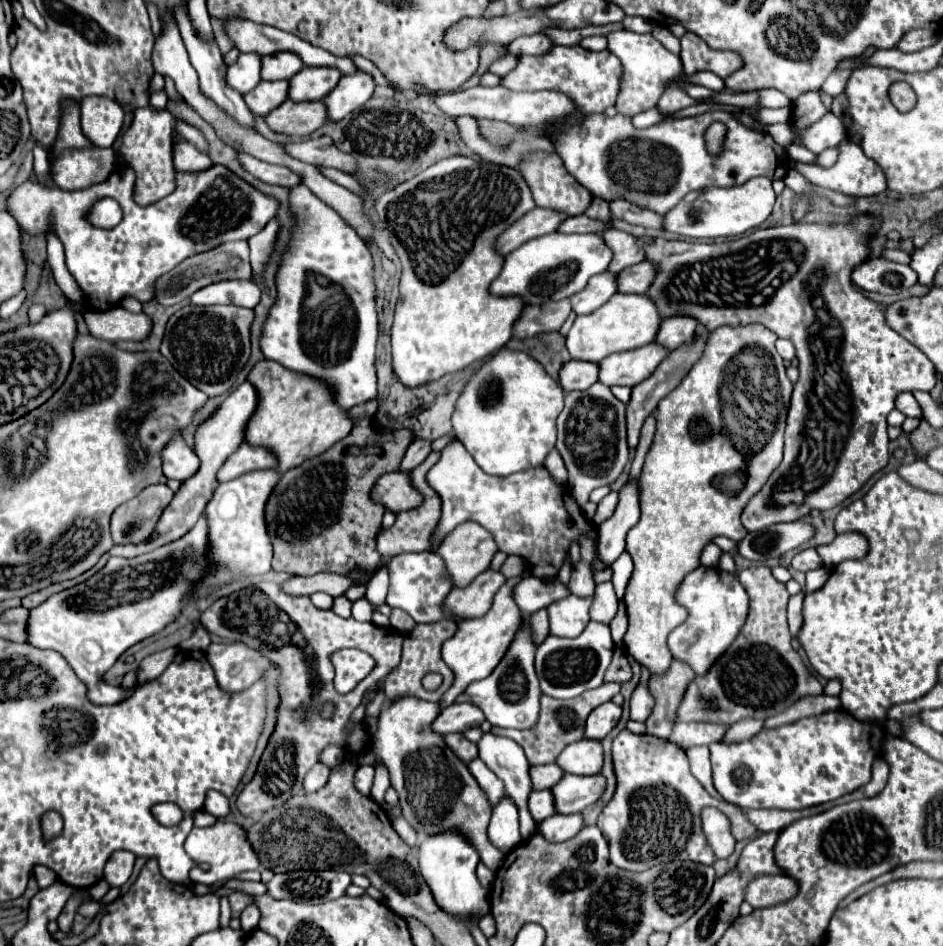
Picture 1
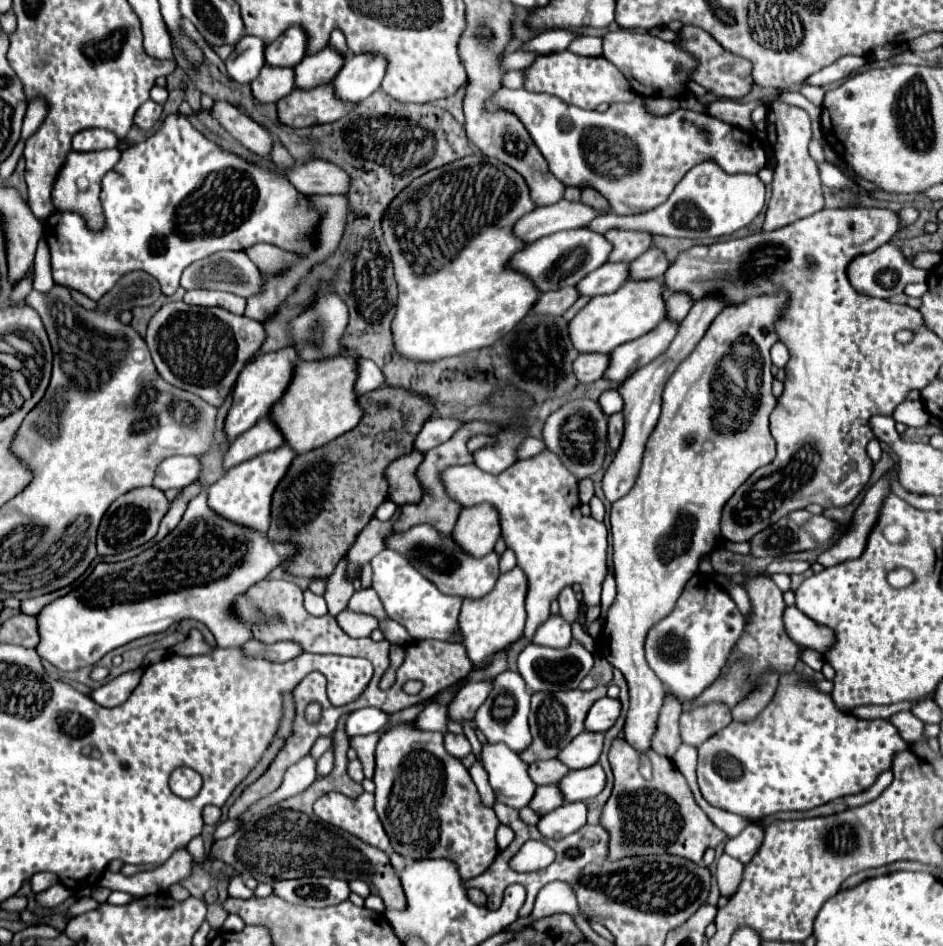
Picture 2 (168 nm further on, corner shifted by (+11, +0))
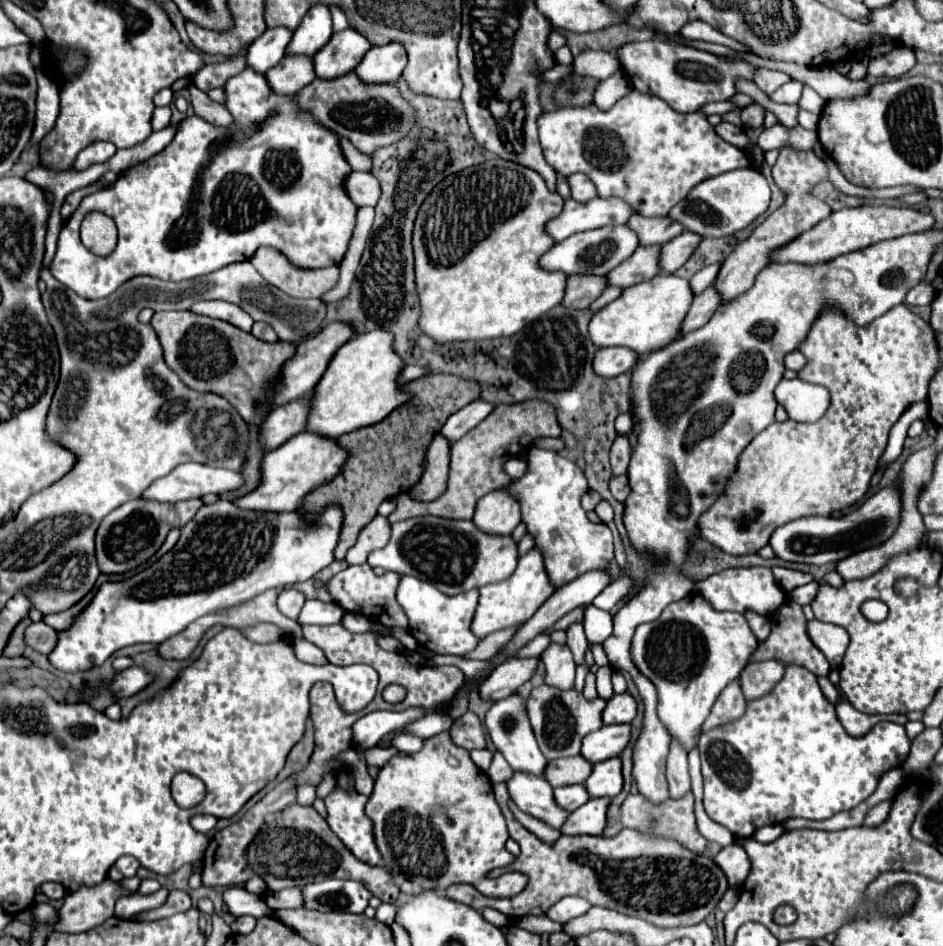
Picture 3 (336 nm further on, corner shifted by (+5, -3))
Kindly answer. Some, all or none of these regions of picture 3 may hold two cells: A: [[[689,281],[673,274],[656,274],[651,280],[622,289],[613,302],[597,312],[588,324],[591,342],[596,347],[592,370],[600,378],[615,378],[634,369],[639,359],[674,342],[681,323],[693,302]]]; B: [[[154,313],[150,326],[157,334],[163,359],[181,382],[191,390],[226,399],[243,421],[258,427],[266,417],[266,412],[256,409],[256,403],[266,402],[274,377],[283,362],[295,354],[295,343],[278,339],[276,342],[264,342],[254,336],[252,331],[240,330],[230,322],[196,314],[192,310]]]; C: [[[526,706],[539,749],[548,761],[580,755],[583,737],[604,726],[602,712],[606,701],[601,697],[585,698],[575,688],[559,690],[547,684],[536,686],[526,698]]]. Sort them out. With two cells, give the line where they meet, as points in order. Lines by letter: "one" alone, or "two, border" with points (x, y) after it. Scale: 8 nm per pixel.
A: two, border (596, 349), (598, 347), (617, 345), (628, 347), (641, 356)
B: one
C: one

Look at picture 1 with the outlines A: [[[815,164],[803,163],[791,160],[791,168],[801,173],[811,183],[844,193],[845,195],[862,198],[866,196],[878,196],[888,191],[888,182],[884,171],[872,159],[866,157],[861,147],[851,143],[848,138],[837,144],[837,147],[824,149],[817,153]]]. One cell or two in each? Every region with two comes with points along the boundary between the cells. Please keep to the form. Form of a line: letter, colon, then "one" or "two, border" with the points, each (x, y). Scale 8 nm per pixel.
A: two, border (837, 147), (838, 155), (833, 164), (827, 168), (814, 165)

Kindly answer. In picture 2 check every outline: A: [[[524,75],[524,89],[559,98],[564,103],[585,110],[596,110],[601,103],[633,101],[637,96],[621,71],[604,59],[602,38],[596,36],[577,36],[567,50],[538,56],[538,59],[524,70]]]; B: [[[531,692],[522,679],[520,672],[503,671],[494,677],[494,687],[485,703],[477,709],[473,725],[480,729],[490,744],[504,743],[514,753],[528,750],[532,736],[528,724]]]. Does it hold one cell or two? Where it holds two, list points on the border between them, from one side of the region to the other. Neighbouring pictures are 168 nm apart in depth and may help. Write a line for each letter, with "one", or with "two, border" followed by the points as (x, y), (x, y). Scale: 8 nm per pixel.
A: two, border (565, 50), (583, 56), (602, 56)
B: one

